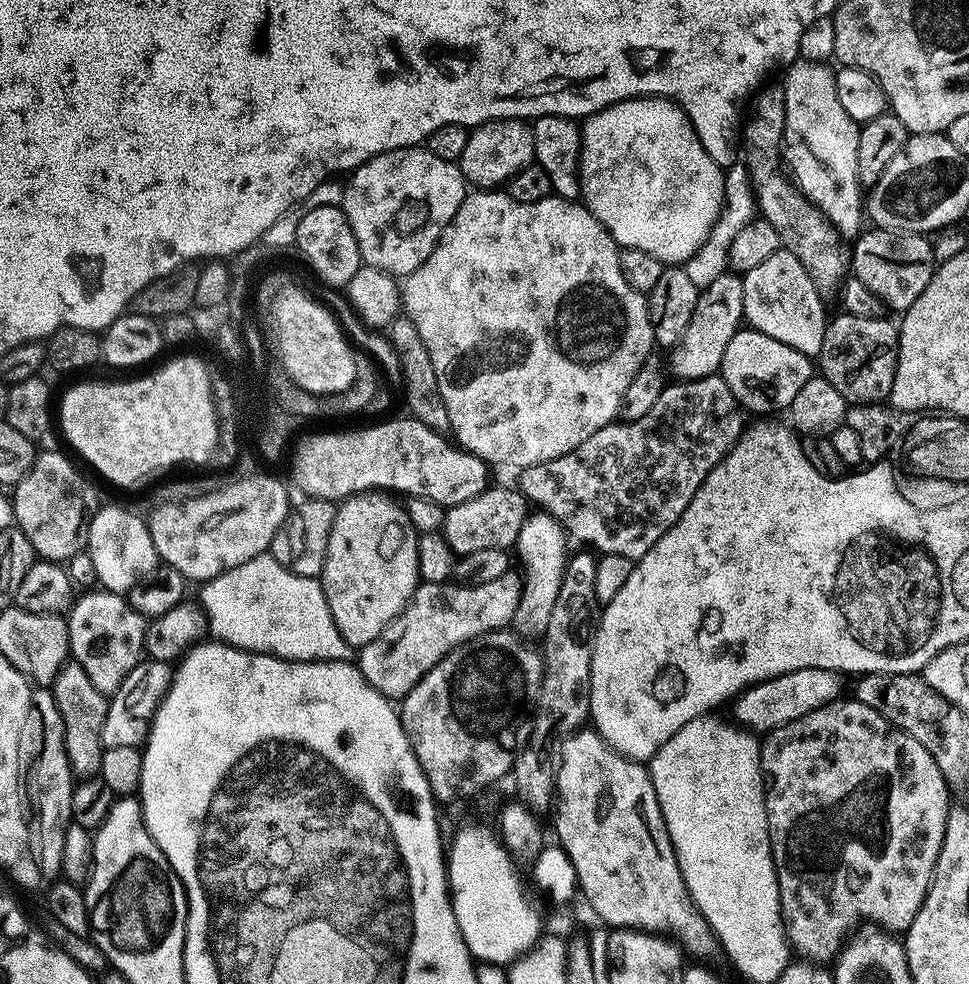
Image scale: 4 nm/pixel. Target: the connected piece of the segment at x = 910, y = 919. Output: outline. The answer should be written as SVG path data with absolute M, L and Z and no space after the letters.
M841 698L830 704L823 704L818 710L797 720L790 720L767 733L760 746L760 770L764 774L768 833L780 891L780 917L784 919L784 935L788 937L791 951L795 955L797 952L801 961L819 966L827 965L840 955L841 948L857 931L855 928L859 926L860 920L865 920L868 924L881 924L884 927L881 929L888 934L907 933L924 904L928 888L932 885L932 877L936 874L936 863L942 850L946 818L950 811L950 789L944 781L942 770L938 770L938 762L930 758L930 750L926 750L926 746L922 746L922 742L918 742L910 734L892 727L885 716L878 714L878 710L866 706L861 700Z

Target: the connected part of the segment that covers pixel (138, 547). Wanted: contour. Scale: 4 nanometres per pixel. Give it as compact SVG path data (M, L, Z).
M108 504L105 508L99 507L91 517L88 525L88 543L86 551L92 556L94 568L97 570L98 581L107 591L127 594L138 581L147 576L149 572L157 567L158 557L154 542L151 538L151 531L148 529L145 517L135 516L116 504Z

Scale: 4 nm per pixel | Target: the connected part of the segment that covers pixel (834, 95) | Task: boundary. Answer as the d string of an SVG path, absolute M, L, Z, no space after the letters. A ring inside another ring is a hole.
M797 59L789 63L788 77L782 80L784 101L786 102L786 122L784 123L784 144L791 145L800 141L800 136L808 140L808 148L820 156L828 164L826 170L829 177L840 189L835 192L832 186L825 187L822 192L811 193L810 199L817 208L825 214L837 212L841 216L838 227L845 237L852 238L857 235L856 208L852 204L861 203L862 185L856 178L858 166L858 138L861 125L853 116L842 110L842 102L838 102L838 90L836 89L835 71L827 63L818 60ZM857 123L857 124L856 124ZM825 191L825 192L824 192Z

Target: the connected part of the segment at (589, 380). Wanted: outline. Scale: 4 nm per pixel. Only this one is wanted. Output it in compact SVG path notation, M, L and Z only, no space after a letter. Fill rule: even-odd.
M472 190L467 193L462 202L462 206L458 206L458 210L454 214L454 218L444 227L444 233L440 235L440 240L434 246L434 250L426 258L426 262L422 262L422 266L418 266L418 270L414 270L409 276L403 277L402 280L402 312L403 315L410 318L410 322L414 322L414 326L418 330L418 334L422 336L422 342L426 342L426 350L430 354L430 362L434 362L434 374L438 374L438 390L441 398L445 402L445 408L449 414L449 422L451 424L451 435L456 435L455 443L466 452L473 452L475 456L479 456L481 460L489 465L495 464L513 464L516 470L537 464L538 462L546 462L550 458L558 458L562 454L566 454L570 450L574 450L582 442L586 442L586 438L590 438L590 434L594 434L600 428L604 428L607 424L613 423L617 419L619 410L619 402L616 396L626 394L627 387L630 386L631 380L635 378L639 370L653 354L654 341L652 339L652 323L648 317L648 302L645 293L634 290L630 286L630 282L626 282L626 278L622 278L622 266L620 265L620 248L616 240L608 231L598 222L598 218L594 218L594 214L589 208L585 208L583 203L576 200L563 200L561 196L555 194L547 196L542 202L518 202L513 196L508 195L504 190Z

